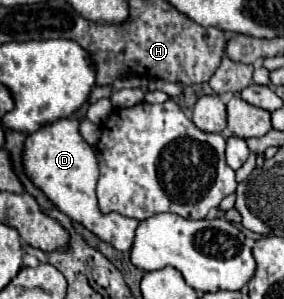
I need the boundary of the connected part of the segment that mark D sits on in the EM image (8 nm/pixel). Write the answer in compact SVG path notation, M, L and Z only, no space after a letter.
M64 118L56 124L44 126L26 138L24 150L24 170L32 178L34 186L38 186L66 216L84 224L98 238L110 242L114 248L128 252L132 248L132 238L136 236L136 226L140 224L134 218L126 218L120 214L104 216L96 204L96 182L98 182L98 160L94 148L86 144L86 140L78 132L78 120Z

